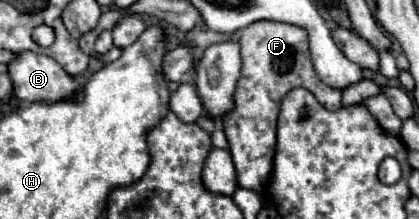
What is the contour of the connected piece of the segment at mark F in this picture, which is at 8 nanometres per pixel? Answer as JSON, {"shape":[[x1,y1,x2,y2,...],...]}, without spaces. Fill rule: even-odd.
{"shape":[[256,21,242,29,240,51,242,75,236,83,234,107,222,115,222,125,236,167,238,185,260,193,268,183,272,171,276,119,282,97,294,87,304,87,318,99,320,105,324,105,328,111,336,111,342,107,342,91,318,79,310,61,308,33,298,25,278,21]]}

